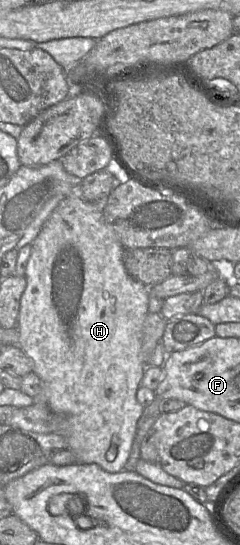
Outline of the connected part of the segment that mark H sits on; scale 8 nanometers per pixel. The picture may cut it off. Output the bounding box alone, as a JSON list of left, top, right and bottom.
[17,194,149,473]

